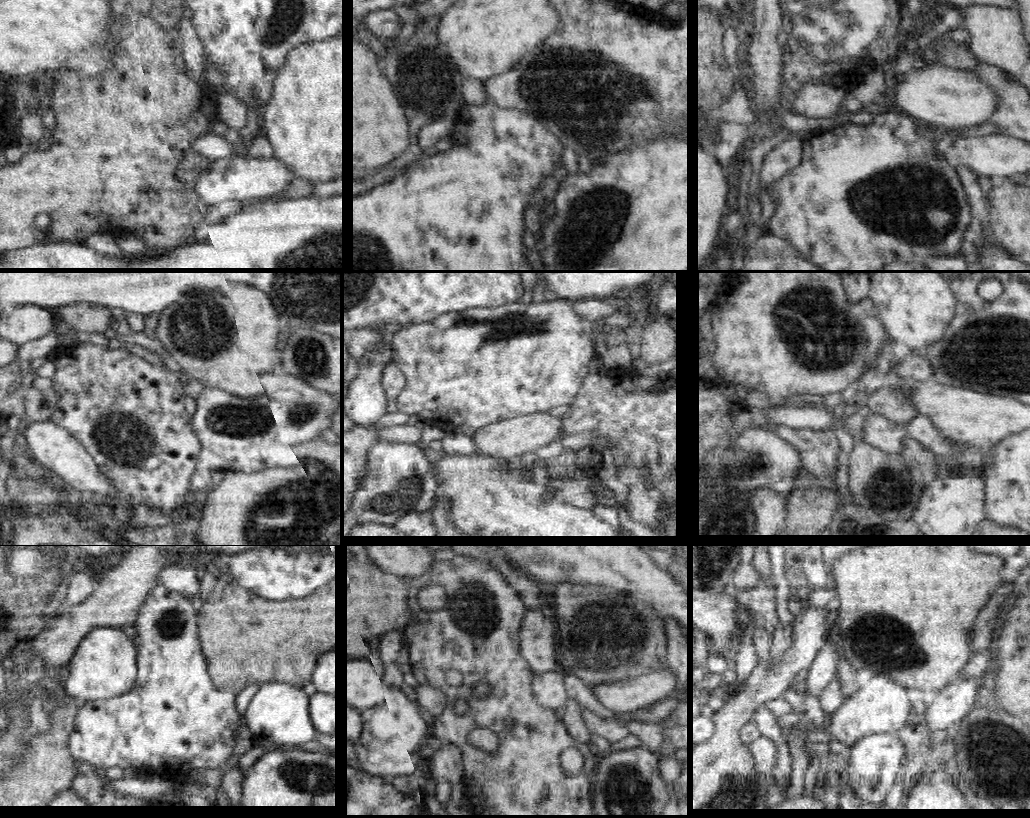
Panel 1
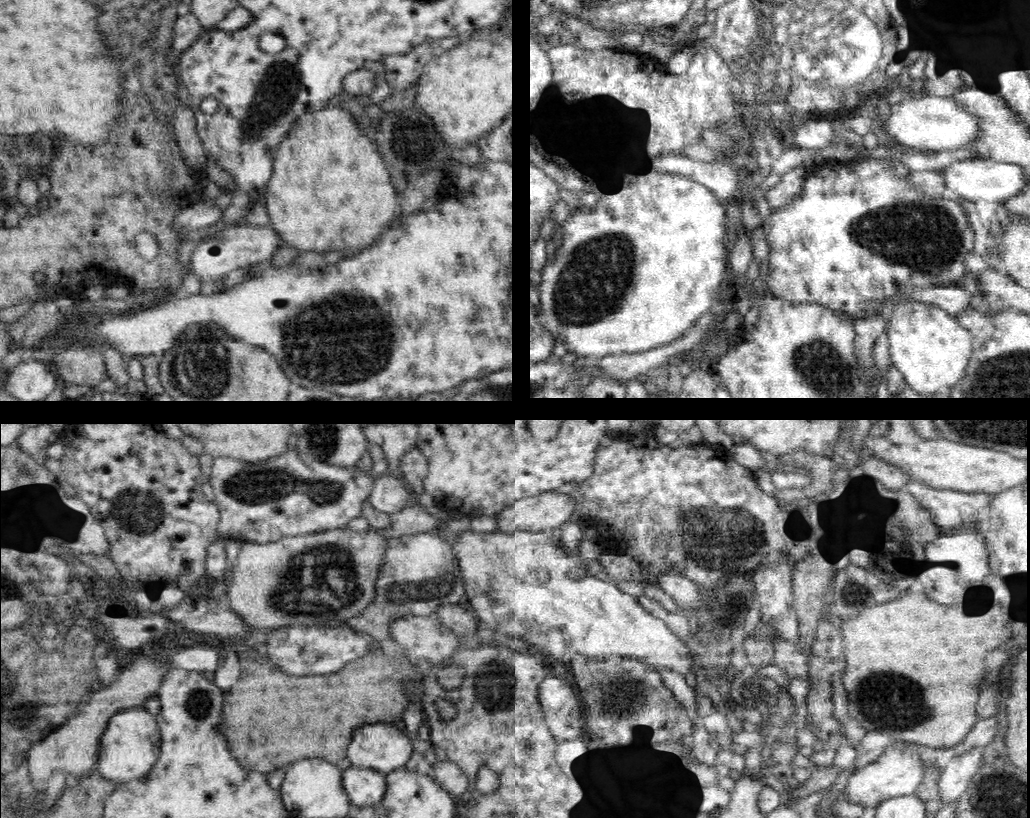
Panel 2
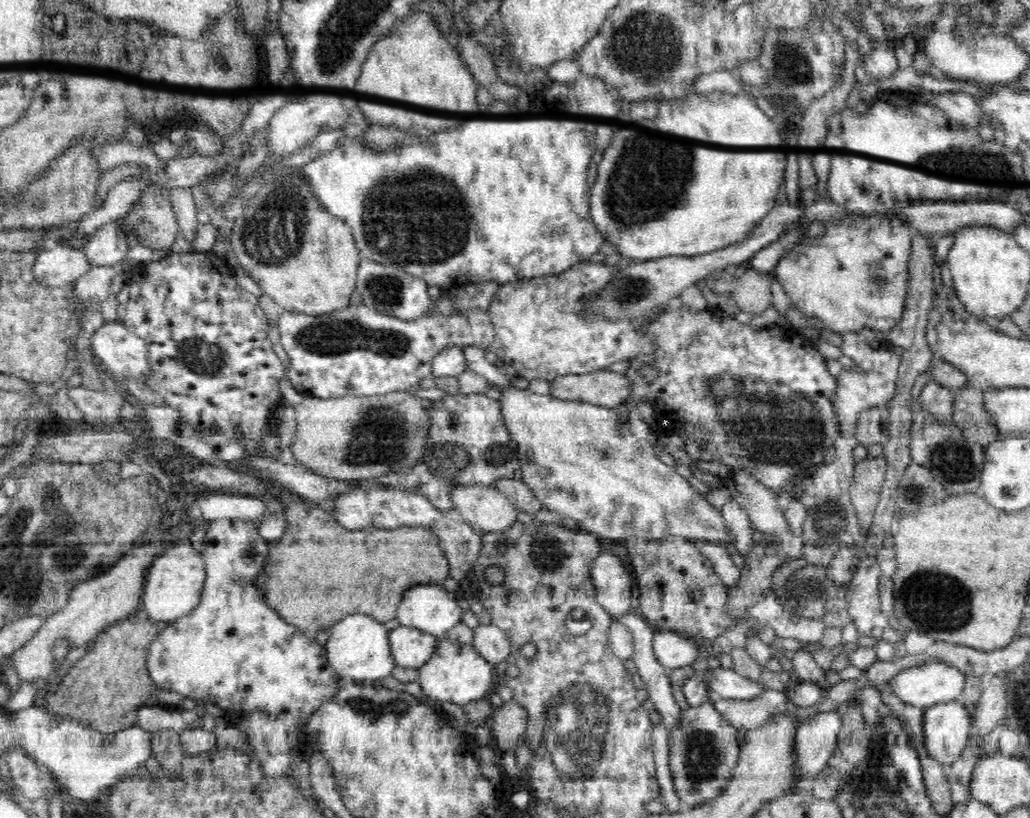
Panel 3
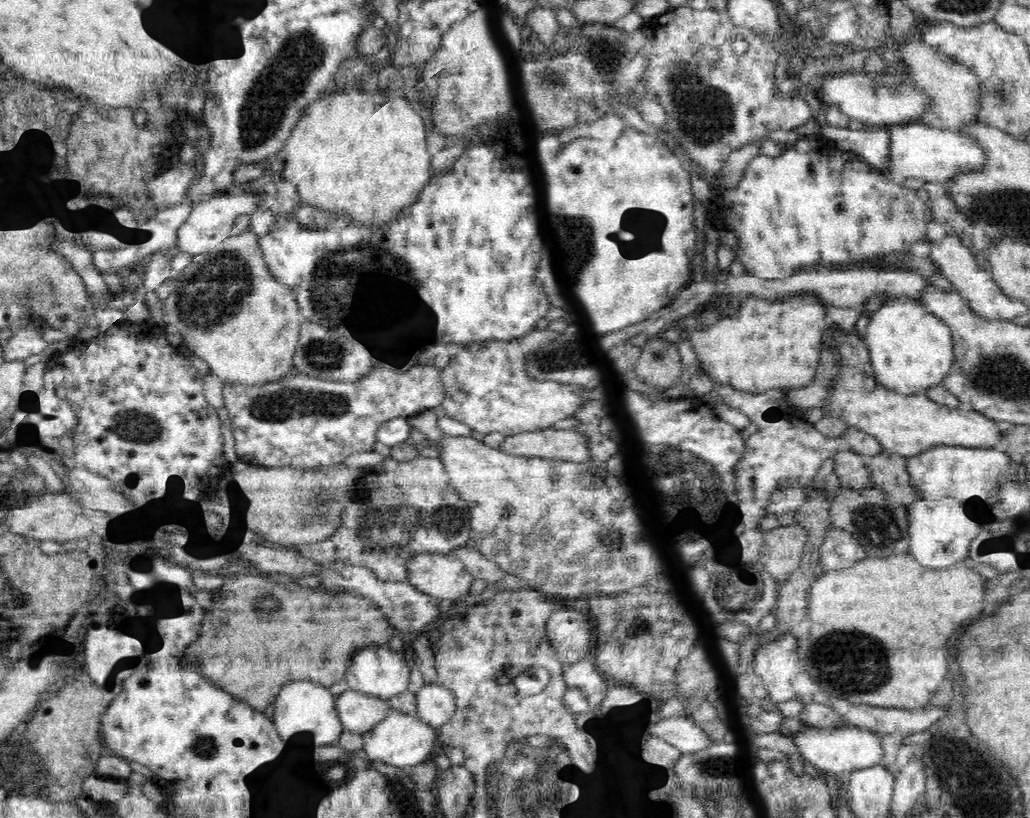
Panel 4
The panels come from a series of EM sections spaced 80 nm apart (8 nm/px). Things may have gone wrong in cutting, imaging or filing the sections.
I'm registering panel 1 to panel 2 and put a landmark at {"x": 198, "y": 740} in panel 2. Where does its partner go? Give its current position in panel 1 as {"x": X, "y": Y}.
{"x": 169, "y": 660}

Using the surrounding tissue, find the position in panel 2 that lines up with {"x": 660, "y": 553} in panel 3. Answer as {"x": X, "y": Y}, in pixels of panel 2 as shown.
{"x": 606, "y": 672}

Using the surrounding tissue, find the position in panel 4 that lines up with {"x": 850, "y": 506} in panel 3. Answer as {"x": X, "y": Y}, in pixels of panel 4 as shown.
{"x": 762, "y": 570}

